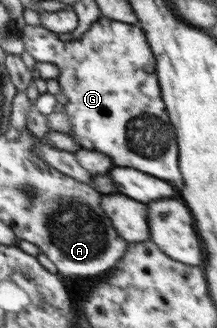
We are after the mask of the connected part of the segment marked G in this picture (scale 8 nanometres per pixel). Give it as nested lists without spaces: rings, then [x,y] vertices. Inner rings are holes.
[[[103,16],[83,38],[63,42],[59,33],[43,24],[27,25],[23,30],[25,49],[39,62],[51,62],[60,70],[58,81],[68,98],[67,114],[73,124],[73,139],[83,149],[103,152],[111,156],[119,166],[129,166],[153,174],[157,178],[185,186],[185,178],[179,166],[180,137],[169,114],[161,86],[157,56],[149,42],[148,33],[140,24],[129,24]]]

